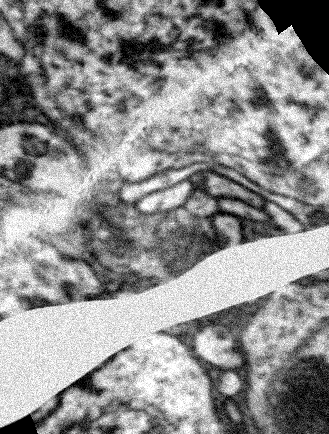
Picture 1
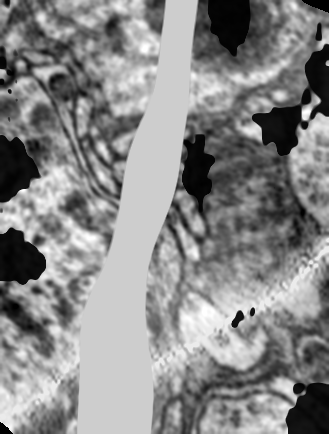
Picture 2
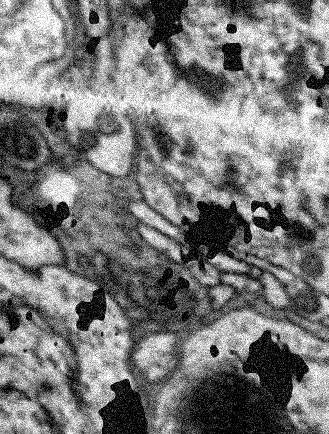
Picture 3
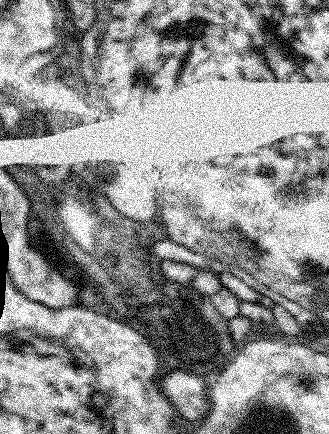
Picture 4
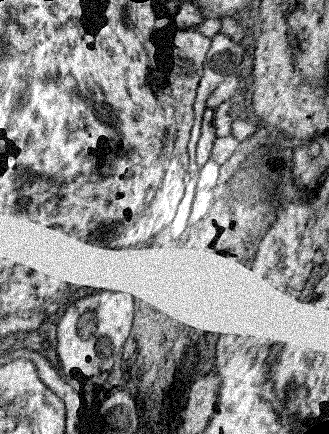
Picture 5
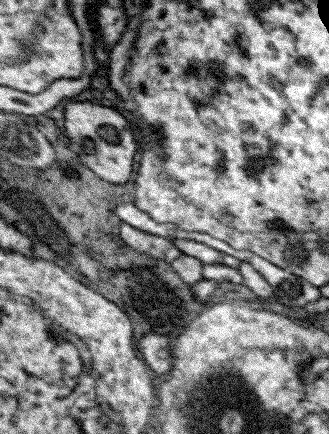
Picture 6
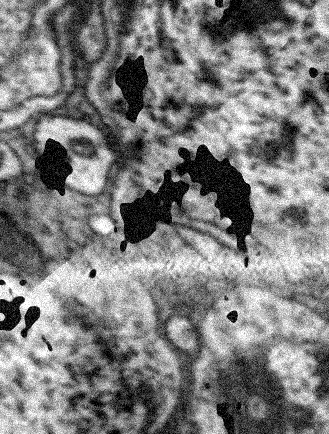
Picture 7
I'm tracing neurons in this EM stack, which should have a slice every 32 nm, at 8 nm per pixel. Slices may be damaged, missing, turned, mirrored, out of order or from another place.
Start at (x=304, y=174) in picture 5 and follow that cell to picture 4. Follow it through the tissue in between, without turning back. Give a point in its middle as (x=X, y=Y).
(x=179, y=386)

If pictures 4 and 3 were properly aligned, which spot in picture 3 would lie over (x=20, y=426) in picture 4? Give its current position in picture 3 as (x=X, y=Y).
(x=4, y=396)

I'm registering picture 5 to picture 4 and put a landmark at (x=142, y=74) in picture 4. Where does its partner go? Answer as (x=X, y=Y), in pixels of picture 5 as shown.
(x=52, y=222)

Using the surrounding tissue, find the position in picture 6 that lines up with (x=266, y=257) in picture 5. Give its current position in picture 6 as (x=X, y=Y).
(x=89, y=298)

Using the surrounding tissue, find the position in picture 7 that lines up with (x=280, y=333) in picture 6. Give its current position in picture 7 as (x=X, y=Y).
(x=307, y=326)

